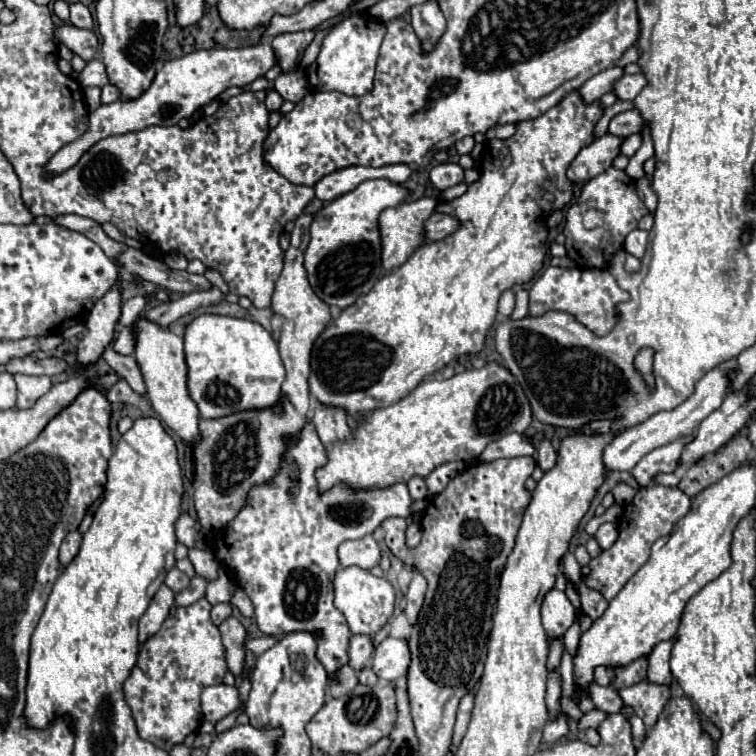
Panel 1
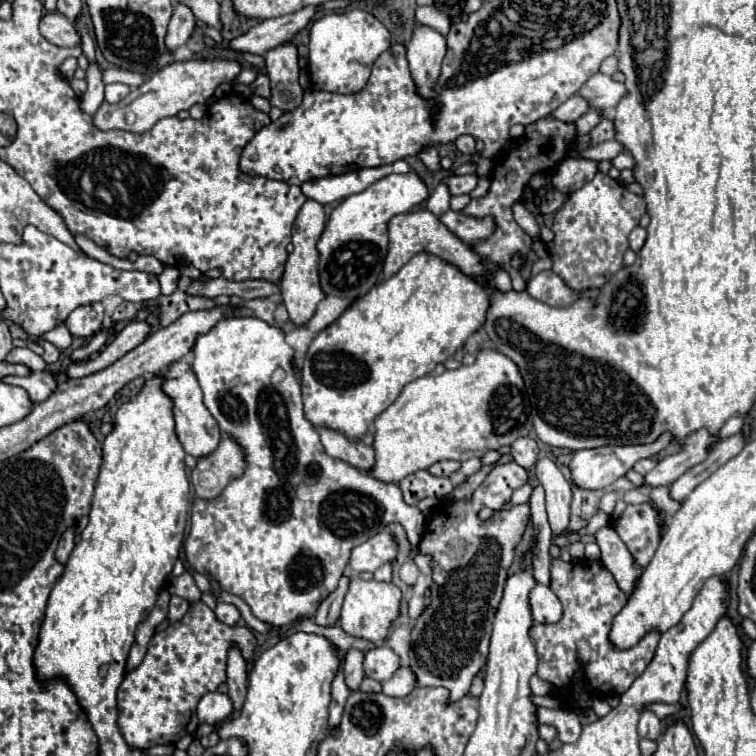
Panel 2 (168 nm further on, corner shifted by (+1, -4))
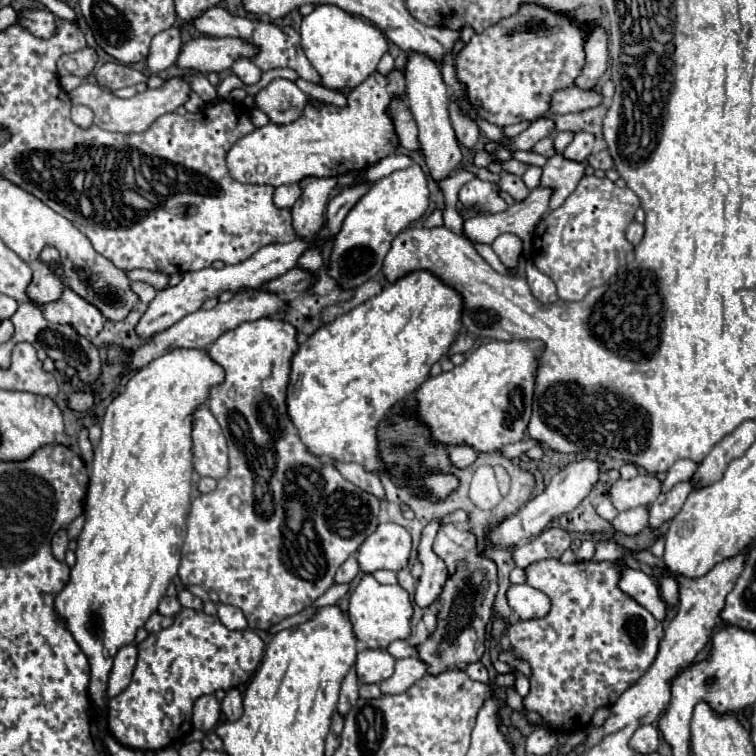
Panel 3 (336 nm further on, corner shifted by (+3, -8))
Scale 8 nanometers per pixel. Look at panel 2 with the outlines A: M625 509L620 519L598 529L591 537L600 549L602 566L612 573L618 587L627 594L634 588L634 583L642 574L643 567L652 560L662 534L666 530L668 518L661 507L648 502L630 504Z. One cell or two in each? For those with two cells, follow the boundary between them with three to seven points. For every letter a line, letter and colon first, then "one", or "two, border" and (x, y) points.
A: two, border (612, 524), (630, 556), (642, 568)

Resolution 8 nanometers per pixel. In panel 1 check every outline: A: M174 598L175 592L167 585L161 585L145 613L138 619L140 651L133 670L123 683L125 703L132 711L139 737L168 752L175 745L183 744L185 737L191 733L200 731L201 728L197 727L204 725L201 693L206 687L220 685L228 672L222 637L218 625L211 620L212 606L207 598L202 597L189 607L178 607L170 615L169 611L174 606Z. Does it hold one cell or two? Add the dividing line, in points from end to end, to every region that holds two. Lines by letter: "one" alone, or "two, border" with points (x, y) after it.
A: two, border (169, 615), (164, 619), (162, 625), (140, 646)

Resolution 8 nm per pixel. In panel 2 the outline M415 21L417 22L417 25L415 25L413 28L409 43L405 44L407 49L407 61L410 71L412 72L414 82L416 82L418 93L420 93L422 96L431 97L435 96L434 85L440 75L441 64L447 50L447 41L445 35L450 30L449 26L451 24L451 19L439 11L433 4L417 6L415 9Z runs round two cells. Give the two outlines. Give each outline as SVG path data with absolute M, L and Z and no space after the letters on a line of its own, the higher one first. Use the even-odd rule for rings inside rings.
M434 4L417 6L415 21L417 24L433 27L441 35L446 35L450 30L451 19L439 11Z
M417 24L413 28L407 49L407 61L418 93L435 96L434 85L441 72L447 50L446 36L433 27Z

